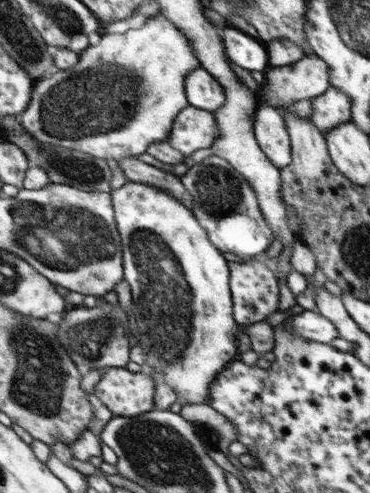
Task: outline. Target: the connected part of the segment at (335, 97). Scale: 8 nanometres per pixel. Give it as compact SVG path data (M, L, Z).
M330 86L325 94L311 99L312 115L309 119L324 133L349 122L353 110L353 100L341 88Z

